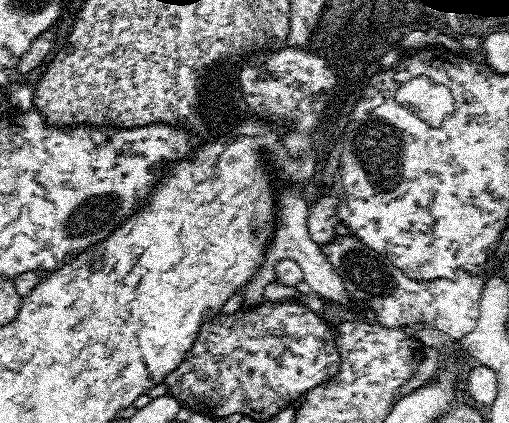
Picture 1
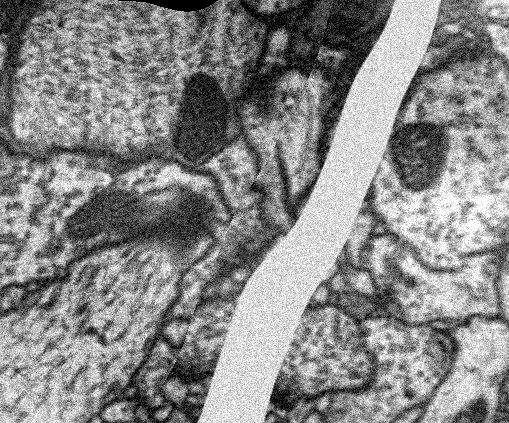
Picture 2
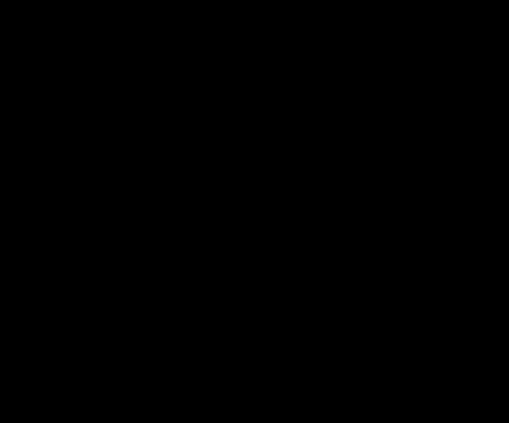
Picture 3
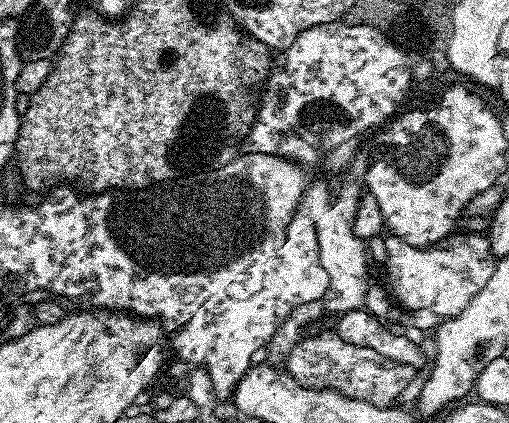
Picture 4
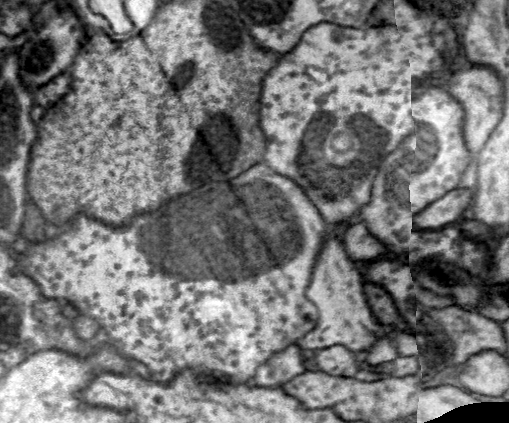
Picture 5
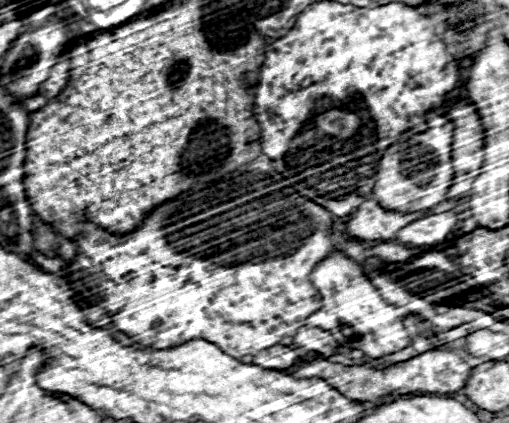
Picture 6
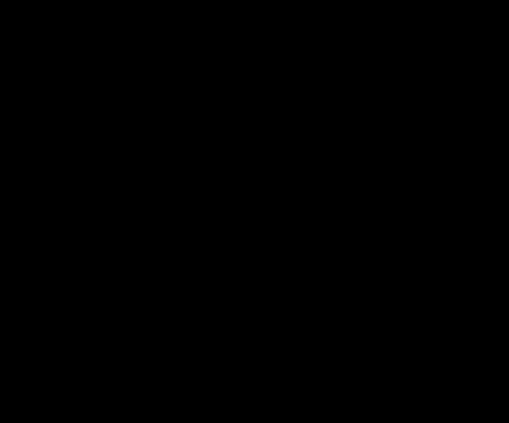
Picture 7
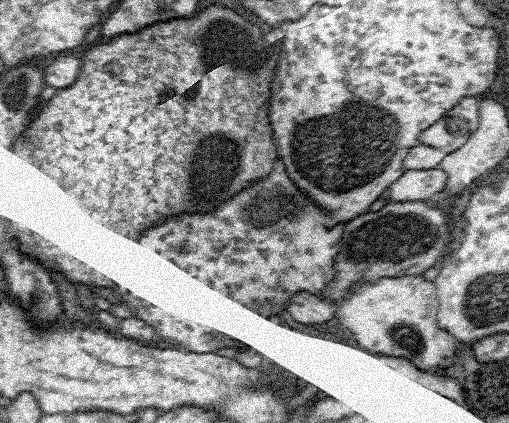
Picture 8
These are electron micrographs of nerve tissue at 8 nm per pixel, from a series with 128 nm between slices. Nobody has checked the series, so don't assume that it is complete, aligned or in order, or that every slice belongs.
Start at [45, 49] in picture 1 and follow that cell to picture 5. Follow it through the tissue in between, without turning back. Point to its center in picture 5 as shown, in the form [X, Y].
[52, 93]

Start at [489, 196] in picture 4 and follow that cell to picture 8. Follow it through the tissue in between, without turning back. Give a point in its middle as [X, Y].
[417, 187]

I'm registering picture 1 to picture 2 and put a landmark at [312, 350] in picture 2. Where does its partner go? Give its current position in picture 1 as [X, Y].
[284, 359]

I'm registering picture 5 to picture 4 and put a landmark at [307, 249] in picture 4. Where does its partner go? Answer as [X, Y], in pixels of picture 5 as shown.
[295, 279]

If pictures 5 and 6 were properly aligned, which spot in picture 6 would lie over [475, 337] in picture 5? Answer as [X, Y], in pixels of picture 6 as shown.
[477, 354]

